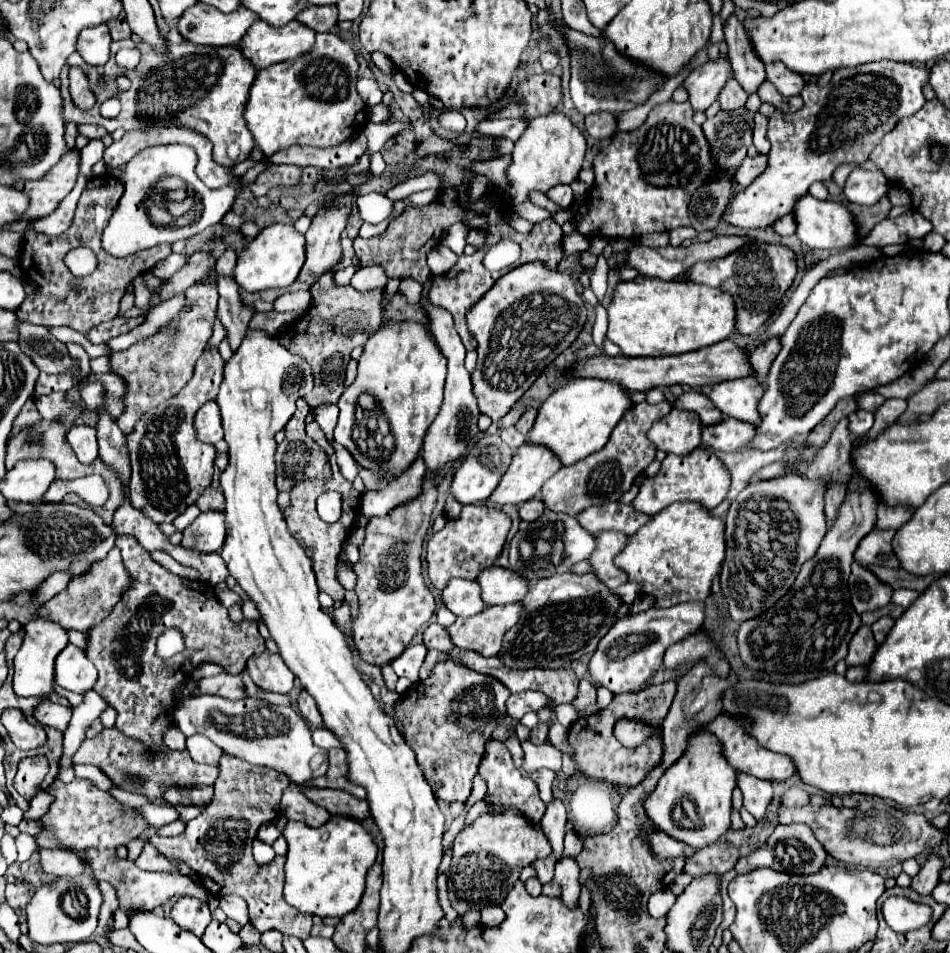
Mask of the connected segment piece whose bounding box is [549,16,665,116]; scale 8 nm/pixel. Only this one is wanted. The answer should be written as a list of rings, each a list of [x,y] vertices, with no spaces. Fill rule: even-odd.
[[[549,16],[549,22],[555,26],[557,32],[563,34],[567,46],[569,46],[569,60],[571,60],[571,98],[575,108],[587,116],[595,112],[625,112],[633,110],[639,104],[645,104],[651,94],[659,92],[665,84],[665,74],[645,66],[643,62],[629,60],[627,56],[621,58],[621,52],[615,48],[615,44],[601,36],[587,36],[583,32],[577,32],[573,28],[563,26],[553,16]]]

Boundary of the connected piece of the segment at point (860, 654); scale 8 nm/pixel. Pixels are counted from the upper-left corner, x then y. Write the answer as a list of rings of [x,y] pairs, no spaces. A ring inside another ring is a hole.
[[[861,626],[853,640],[849,642],[849,654],[845,658],[847,666],[867,666],[877,650],[877,642],[873,638],[871,626]]]

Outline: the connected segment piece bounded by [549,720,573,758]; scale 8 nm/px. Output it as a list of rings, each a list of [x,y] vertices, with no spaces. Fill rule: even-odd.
[[[557,720],[553,722],[553,726],[551,726],[551,730],[549,730],[549,742],[551,742],[551,746],[559,748],[563,754],[567,754],[567,756],[571,758],[573,748],[571,748],[569,742],[567,742],[567,728],[561,726]]]

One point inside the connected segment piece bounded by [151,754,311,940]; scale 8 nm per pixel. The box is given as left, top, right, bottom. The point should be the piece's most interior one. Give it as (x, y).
(217, 844)

